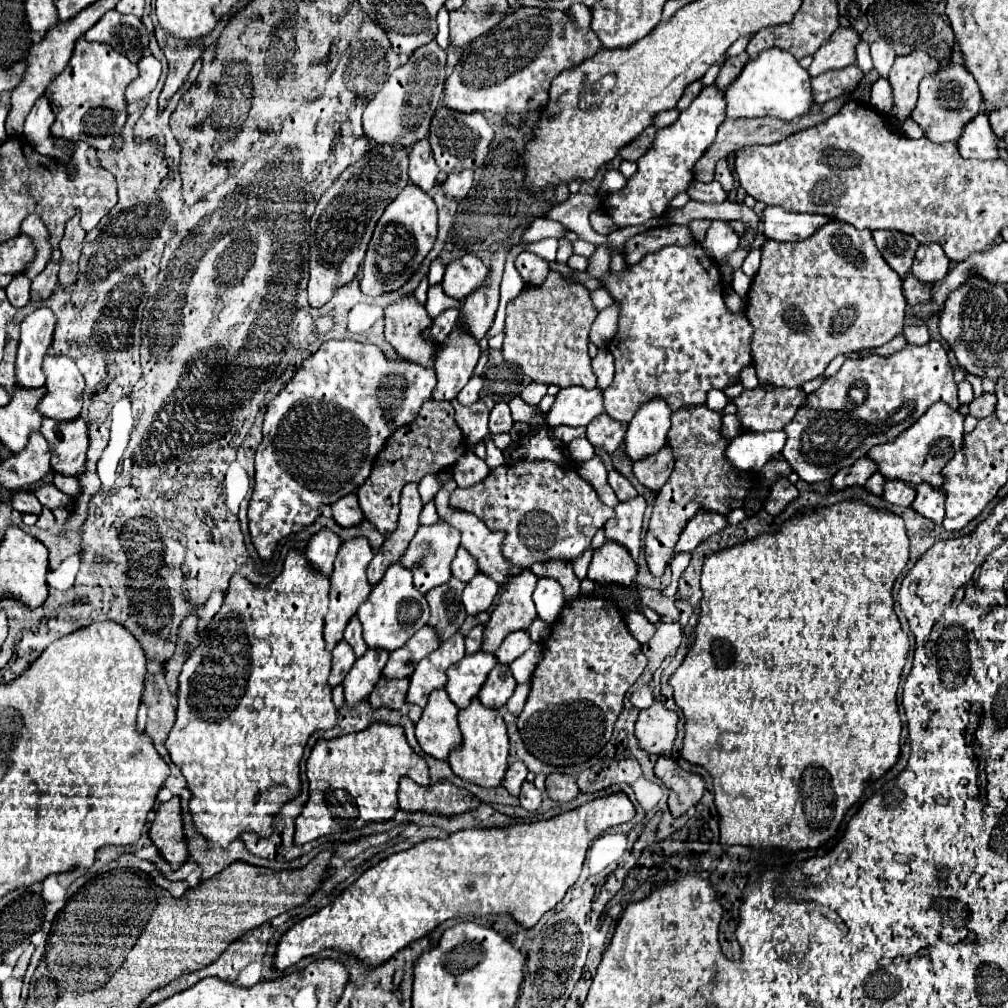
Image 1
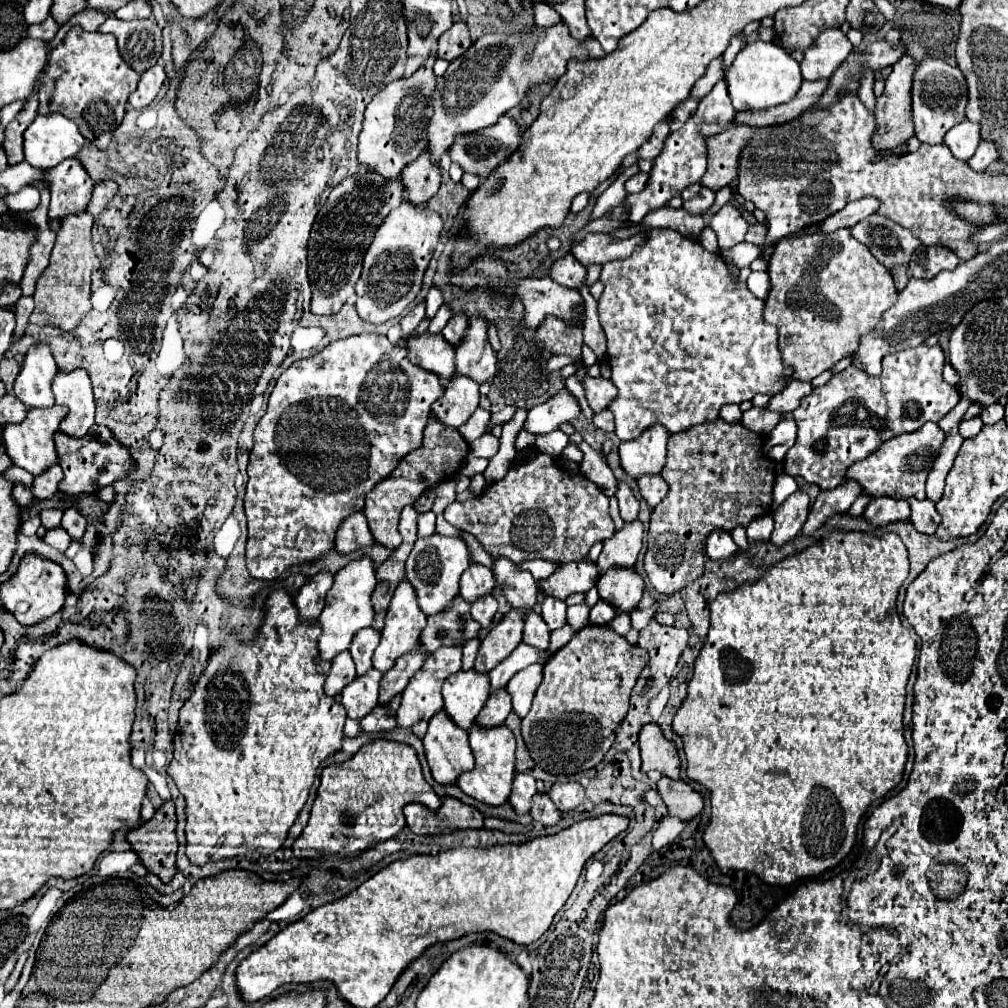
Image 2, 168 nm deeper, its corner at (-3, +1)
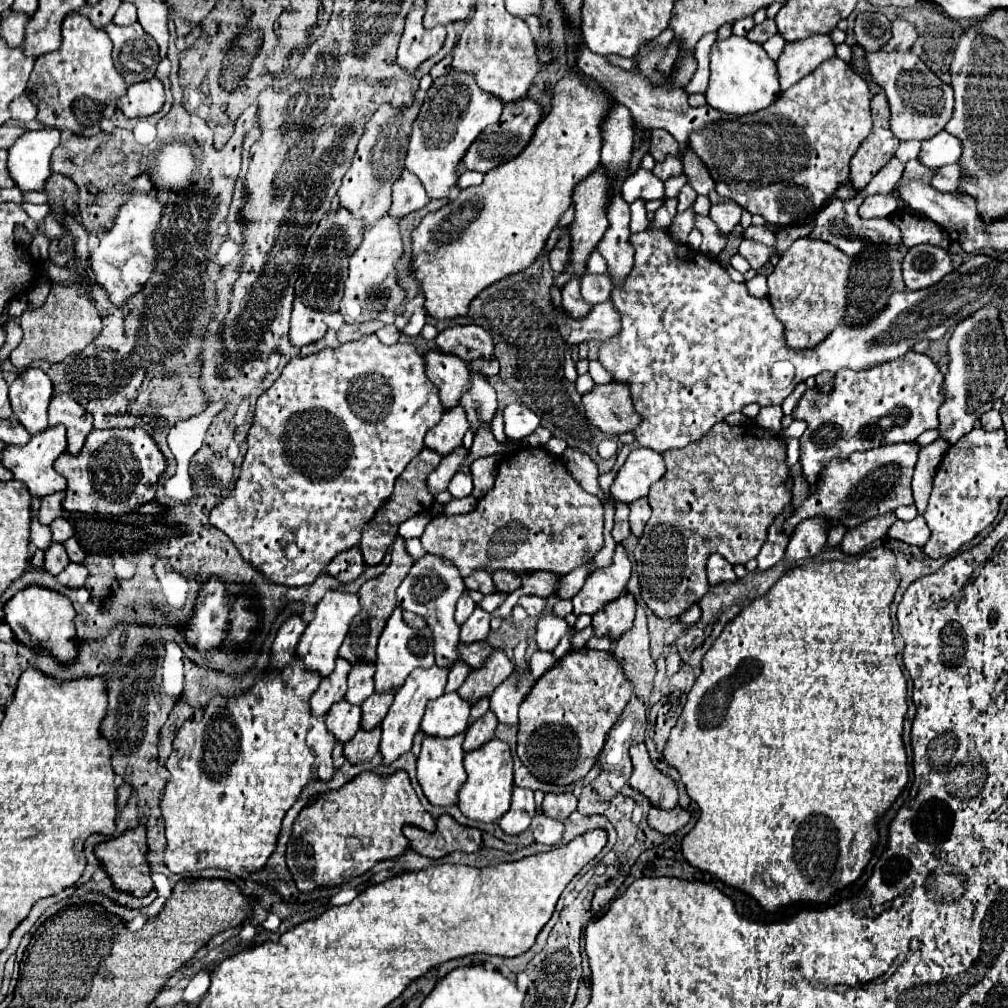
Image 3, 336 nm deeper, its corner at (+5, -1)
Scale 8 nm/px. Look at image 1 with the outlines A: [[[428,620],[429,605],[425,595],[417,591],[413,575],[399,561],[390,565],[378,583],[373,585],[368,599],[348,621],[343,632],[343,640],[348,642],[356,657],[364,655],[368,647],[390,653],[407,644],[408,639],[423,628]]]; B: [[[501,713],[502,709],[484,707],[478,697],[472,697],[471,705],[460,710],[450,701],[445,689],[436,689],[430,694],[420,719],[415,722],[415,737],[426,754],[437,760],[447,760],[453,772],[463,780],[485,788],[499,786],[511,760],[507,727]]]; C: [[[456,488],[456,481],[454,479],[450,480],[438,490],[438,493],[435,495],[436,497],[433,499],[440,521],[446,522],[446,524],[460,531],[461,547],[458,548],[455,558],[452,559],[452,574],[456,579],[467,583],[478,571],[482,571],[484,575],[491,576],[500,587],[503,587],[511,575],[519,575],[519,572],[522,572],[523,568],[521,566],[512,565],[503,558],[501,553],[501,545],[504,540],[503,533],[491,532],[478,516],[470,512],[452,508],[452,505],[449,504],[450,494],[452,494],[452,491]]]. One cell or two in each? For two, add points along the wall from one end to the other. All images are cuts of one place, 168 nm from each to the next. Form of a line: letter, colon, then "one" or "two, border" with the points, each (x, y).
A: two, border (356, 614), (361, 623), (363, 640), (368, 646)
B: two, border (460, 710), (457, 714), (457, 719), (461, 740), (449, 752), (447, 759)
C: two, border (461, 547), (475, 559), (479, 570)

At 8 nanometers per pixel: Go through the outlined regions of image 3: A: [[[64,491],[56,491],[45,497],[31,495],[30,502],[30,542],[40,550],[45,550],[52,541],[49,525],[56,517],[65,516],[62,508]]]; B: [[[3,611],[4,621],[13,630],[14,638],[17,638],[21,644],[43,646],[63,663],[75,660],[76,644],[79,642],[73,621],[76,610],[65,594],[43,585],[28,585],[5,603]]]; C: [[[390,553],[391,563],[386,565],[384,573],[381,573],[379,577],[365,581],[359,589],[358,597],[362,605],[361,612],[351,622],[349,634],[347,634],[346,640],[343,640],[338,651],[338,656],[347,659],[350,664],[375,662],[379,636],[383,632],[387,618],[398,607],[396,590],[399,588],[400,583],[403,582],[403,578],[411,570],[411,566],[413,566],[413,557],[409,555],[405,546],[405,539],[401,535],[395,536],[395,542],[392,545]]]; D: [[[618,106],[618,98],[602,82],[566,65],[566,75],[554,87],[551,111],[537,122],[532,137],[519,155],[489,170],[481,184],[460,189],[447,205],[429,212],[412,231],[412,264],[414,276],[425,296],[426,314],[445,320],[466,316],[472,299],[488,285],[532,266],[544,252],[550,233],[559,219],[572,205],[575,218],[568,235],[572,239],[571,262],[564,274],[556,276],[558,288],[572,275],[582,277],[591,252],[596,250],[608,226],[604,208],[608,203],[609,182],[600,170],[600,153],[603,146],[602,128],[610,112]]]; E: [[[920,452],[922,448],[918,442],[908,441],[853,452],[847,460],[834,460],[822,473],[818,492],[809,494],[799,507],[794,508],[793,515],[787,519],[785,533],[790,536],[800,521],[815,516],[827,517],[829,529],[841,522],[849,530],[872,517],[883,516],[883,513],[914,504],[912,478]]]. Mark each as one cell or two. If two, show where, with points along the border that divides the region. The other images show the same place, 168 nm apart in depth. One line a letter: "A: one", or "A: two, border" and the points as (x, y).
A: two, border (40, 498), (37, 517), (42, 524), (48, 526)
B: one
C: one
D: two, border (599, 168), (583, 178), (574, 187), (571, 197), (572, 204)
E: one

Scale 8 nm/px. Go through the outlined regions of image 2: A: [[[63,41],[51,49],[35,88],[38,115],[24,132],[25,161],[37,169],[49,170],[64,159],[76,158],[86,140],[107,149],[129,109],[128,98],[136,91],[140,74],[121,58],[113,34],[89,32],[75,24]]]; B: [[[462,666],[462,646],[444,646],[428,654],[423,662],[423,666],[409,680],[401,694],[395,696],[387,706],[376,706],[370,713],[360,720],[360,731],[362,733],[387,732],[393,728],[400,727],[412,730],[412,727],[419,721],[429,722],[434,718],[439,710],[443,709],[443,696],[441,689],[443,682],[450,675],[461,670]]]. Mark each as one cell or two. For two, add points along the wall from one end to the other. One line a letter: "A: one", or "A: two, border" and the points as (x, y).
A: two, border (38, 114), (59, 112), (66, 116), (86, 139)
B: two, border (401, 694), (395, 714), (396, 725)

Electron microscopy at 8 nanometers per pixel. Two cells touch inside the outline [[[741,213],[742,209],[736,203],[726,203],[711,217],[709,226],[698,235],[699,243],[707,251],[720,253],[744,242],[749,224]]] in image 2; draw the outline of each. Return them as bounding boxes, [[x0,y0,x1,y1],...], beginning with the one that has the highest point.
[[709,201,749,252],[698,226,720,253]]

